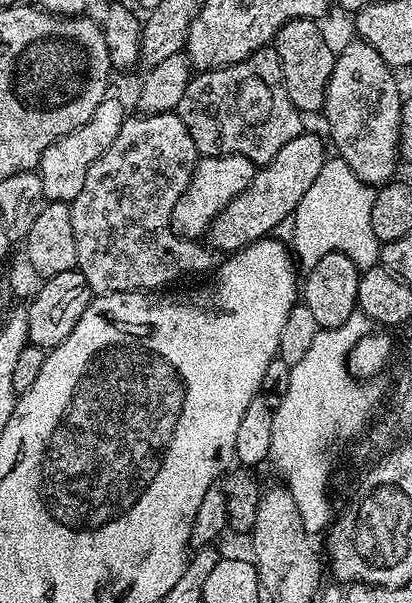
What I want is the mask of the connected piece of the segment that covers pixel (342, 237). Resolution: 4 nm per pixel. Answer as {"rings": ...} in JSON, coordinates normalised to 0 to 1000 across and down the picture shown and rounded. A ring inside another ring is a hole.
{"rings":[[[794,262],[767,292],[767,300],[750,308],[711,352],[711,421],[726,431],[733,428],[743,430],[740,433],[760,433],[786,426],[786,420],[813,416],[854,426],[854,433],[874,446],[910,441],[922,430],[922,405],[913,386],[903,386],[908,320],[910,312],[864,294],[864,287],[854,287],[854,280],[845,280],[830,264]]]}

